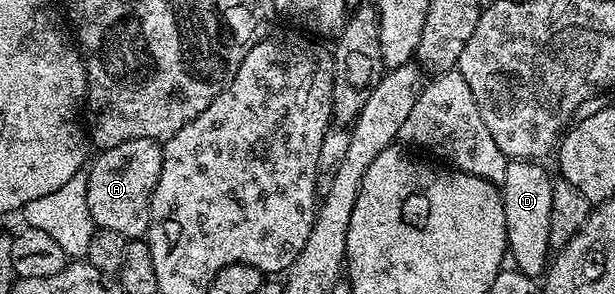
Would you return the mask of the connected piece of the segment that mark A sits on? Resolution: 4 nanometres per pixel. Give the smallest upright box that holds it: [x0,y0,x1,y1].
[87,138,162,240]

